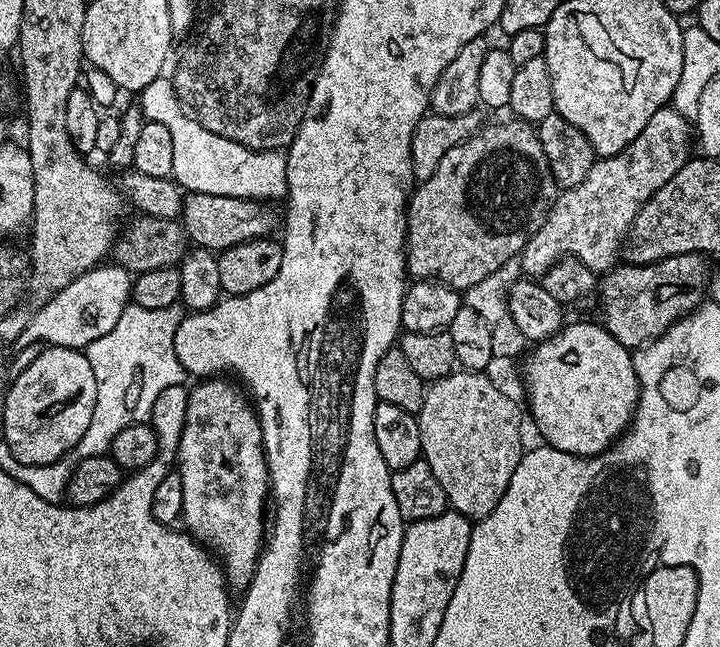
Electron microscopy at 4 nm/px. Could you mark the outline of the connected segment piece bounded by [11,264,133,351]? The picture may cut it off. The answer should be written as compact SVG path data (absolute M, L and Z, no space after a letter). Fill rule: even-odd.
M106 265L91 268L56 293L52 299L39 305L33 311L28 326L11 344L11 349L20 350L38 340L49 347L84 350L90 342L108 334L117 325L122 310L131 301L133 277L120 265Z

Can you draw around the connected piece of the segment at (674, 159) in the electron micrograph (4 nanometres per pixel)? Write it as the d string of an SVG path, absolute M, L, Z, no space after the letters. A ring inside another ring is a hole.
M672 106L660 108L658 114L654 114L654 118L646 122L646 130L642 130L642 134L638 134L638 138L634 138L630 146L613 156L599 157L592 165L590 174L586 174L586 178L582 178L578 186L565 188L557 195L551 210L546 214L546 222L542 222L537 232L529 236L526 246L520 251L518 265L524 271L521 273L528 278L545 276L550 266L558 263L563 256L578 258L578 262L590 266L590 270L597 274L612 271L621 259L622 249L632 231L638 210L656 191L666 186L666 182L670 182L670 178L674 178L678 170L682 170L682 166L693 155L692 148L694 152L694 132L690 127L690 120L676 112Z

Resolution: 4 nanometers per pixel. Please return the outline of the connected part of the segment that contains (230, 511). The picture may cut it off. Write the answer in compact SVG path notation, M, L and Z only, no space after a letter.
M204 378L197 384L200 385L196 389L193 387L188 394L186 426L182 430L182 442L180 443L178 457L178 471L182 478L182 510L184 511L182 524L193 540L199 540L205 548L214 553L215 559L219 561L224 569L227 583L233 589L243 590L251 583L252 576L256 573L256 567L260 561L260 553L264 551L264 541L266 539L266 508L264 512L264 500L266 504L270 496L270 485L268 482L268 459L264 456L260 418L256 415L256 409L251 399L249 399L245 389L239 383L236 383L237 385L231 384L228 378Z

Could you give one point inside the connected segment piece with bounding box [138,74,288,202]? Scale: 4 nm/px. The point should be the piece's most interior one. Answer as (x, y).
(203, 161)

